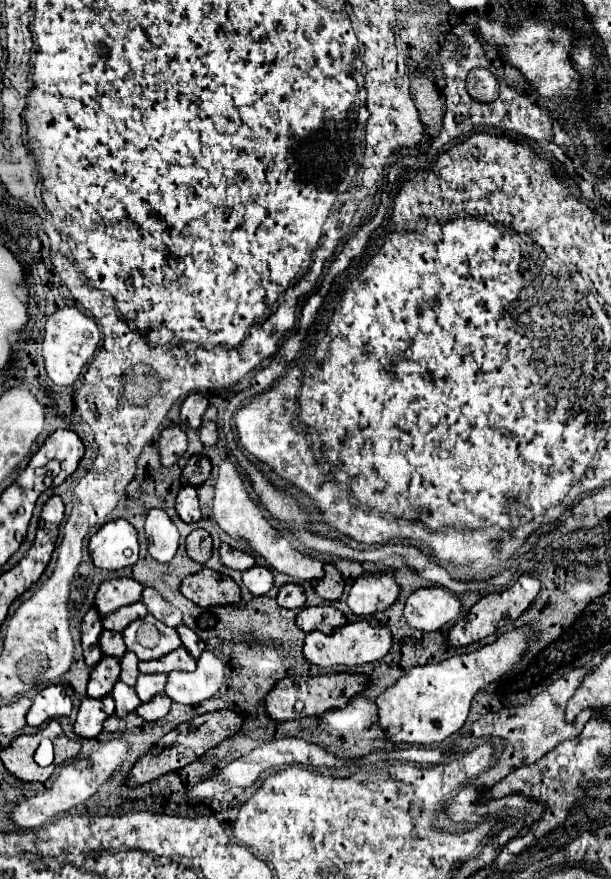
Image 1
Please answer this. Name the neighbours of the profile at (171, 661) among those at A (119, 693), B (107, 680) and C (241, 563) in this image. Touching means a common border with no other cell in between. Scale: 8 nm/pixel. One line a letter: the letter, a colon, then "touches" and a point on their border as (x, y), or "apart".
A: apart
B: apart
C: apart

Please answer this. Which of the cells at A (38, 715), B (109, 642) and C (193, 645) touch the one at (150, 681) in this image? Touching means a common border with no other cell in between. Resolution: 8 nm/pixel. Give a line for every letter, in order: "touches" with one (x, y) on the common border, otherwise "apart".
A: apart
B: apart
C: apart

